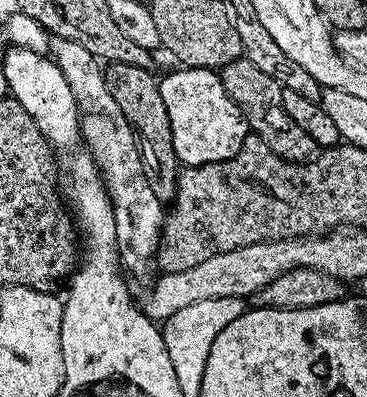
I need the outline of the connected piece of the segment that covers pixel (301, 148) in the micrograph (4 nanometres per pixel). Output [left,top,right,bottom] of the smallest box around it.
[219,58,318,164]

